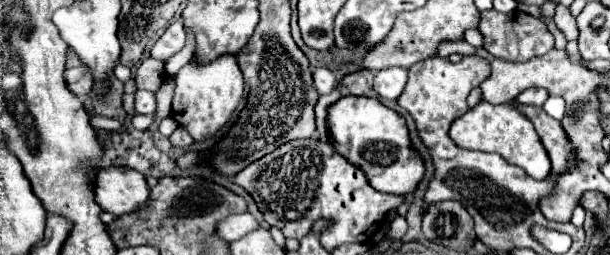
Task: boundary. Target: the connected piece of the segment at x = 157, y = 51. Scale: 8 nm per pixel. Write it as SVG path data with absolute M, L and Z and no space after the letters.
M176 20L160 38L158 42L150 48L150 56L156 60L166 62L170 56L174 56L178 50L184 48L186 42L186 34L184 34L184 26L180 20Z

